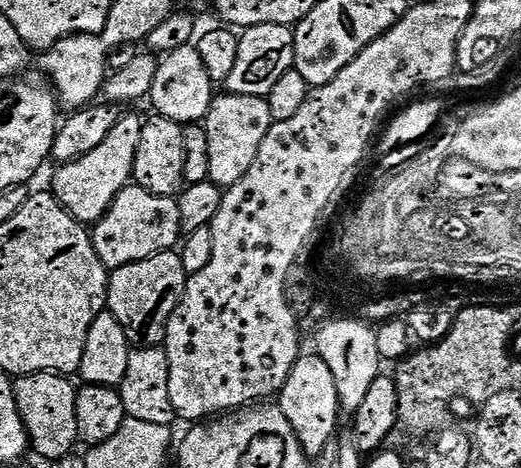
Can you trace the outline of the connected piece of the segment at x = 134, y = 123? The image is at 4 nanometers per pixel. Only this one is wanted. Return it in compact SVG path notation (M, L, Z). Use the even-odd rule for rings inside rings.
M135 113L129 117L120 116L113 131L109 131L105 143L101 143L101 147L93 147L93 151L89 151L84 157L78 157L76 161L56 168L55 178L51 181L52 187L50 186L53 196L76 221L100 221L106 215L107 208L114 203L115 196L127 188L133 177L135 152L141 139L143 123L144 118Z

